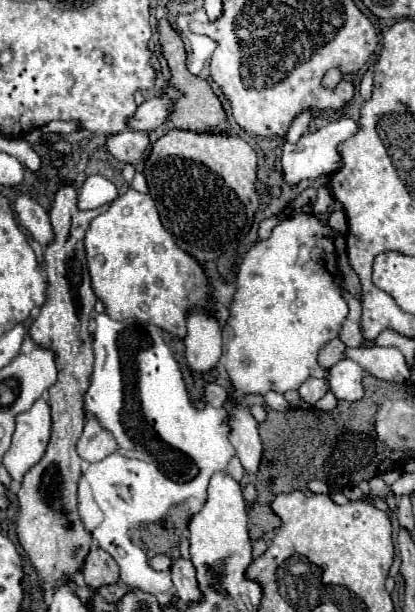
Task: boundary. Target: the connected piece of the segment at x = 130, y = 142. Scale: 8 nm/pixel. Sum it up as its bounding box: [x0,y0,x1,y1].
[105,130,149,164]

